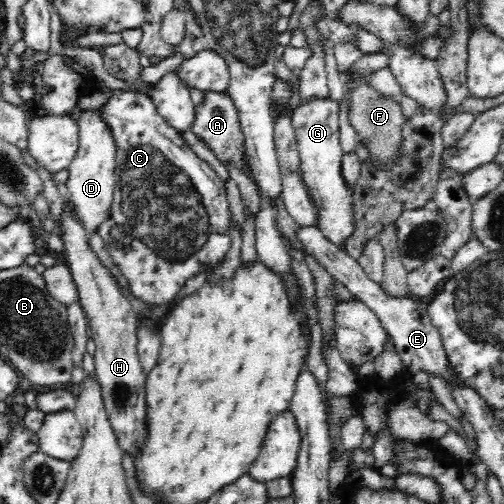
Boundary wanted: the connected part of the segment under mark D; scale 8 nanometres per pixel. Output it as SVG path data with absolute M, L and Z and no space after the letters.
M90 109L81 111L77 117L79 147L68 166L68 179L61 187L64 199L63 209L70 210L71 216L82 225L88 234L93 234L108 218L113 206L113 196L117 190L117 177L114 168L117 166L114 137L102 121Z

